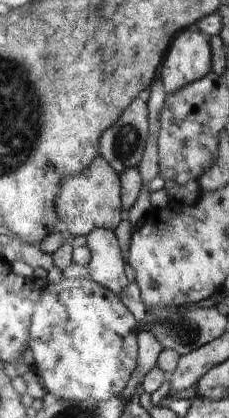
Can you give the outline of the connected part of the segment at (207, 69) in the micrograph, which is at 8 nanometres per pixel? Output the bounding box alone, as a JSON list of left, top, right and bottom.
[160,29,213,94]

